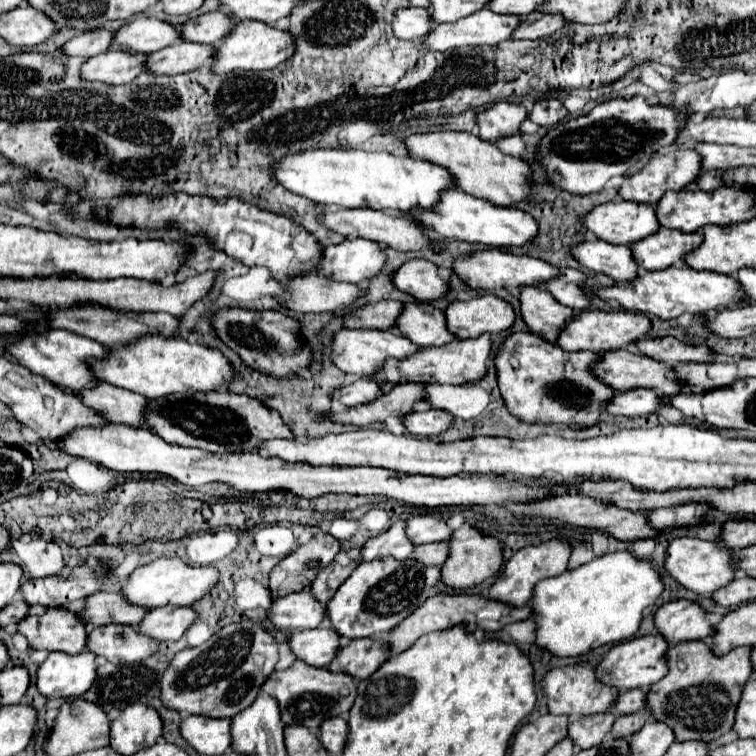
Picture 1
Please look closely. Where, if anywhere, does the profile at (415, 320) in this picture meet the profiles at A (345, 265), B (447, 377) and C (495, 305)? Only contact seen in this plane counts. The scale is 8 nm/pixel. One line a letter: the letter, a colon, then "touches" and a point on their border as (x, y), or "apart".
A: apart
B: touches (439, 345)
C: touches (448, 327)

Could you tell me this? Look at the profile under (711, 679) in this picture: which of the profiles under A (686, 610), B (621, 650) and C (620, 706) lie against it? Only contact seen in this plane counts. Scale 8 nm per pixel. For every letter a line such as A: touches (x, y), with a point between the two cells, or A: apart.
A: touches (688, 640)
B: touches (666, 666)
C: touches (643, 699)

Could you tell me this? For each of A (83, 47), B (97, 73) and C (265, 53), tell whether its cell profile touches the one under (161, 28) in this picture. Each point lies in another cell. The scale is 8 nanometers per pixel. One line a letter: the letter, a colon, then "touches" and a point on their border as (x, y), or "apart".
A: touches (111, 40)
B: touches (127, 52)
C: apart

